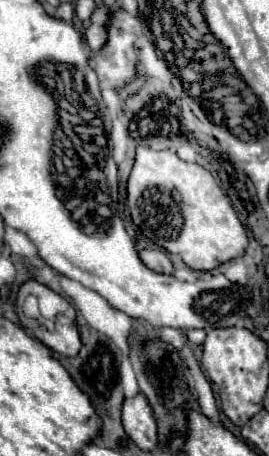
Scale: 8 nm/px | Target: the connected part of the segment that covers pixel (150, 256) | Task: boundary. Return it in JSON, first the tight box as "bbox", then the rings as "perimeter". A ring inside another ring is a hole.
{"bbox":[140,249,174,275],"perimeter":[[[146,249],[146,251],[140,251],[140,259],[142,259],[142,263],[144,263],[148,269],[152,269],[152,271],[156,271],[156,273],[174,275],[174,267],[172,267],[170,259],[168,259],[166,253],[160,251],[160,249]]]}

